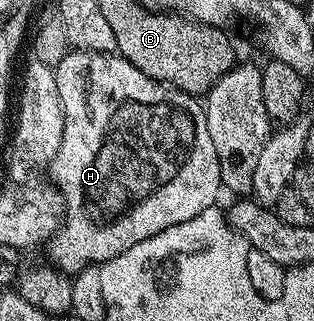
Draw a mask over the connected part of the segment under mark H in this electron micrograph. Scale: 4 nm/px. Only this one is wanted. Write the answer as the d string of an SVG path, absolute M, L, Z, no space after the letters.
M72 49L59 66L54 67L57 80L57 92L61 92L63 105L63 119L65 128L61 136L61 148L57 156L49 164L50 181L58 186L63 195L63 220L58 232L51 237L46 247L50 265L56 270L62 270L68 276L74 276L85 266L93 266L107 262L110 258L121 256L133 244L141 244L141 240L149 240L149 236L157 236L157 232L165 232L165 228L173 228L173 224L185 224L185 220L193 220L201 212L216 205L219 190L223 186L221 180L221 164L217 164L217 152L213 148L213 139L209 137L209 124L204 103L198 97L186 94L184 90L177 90L166 82L158 82L145 72L137 72L129 60L120 58L118 53L98 54L92 50Z

